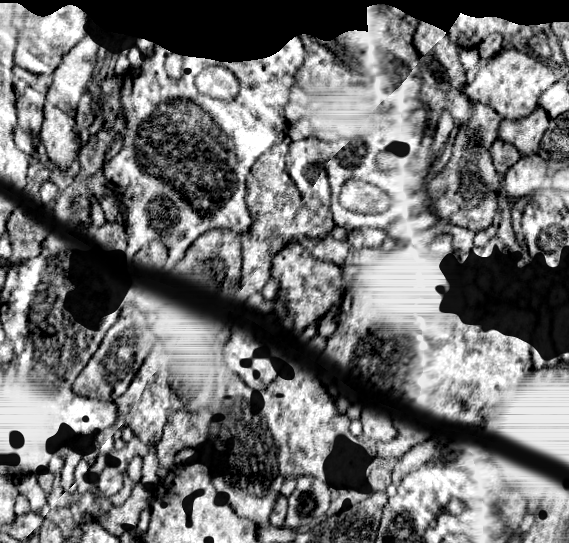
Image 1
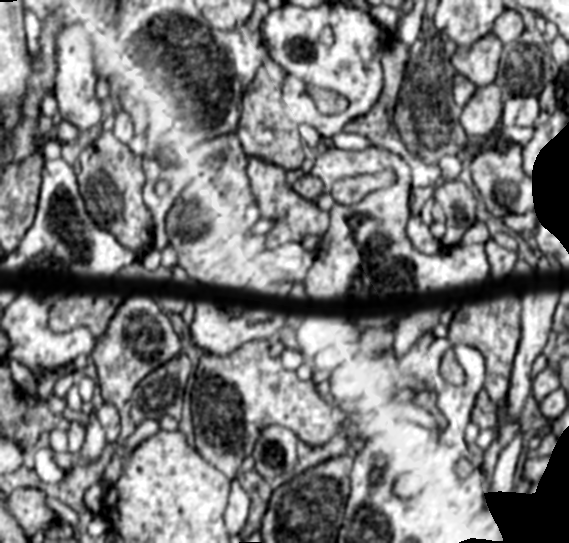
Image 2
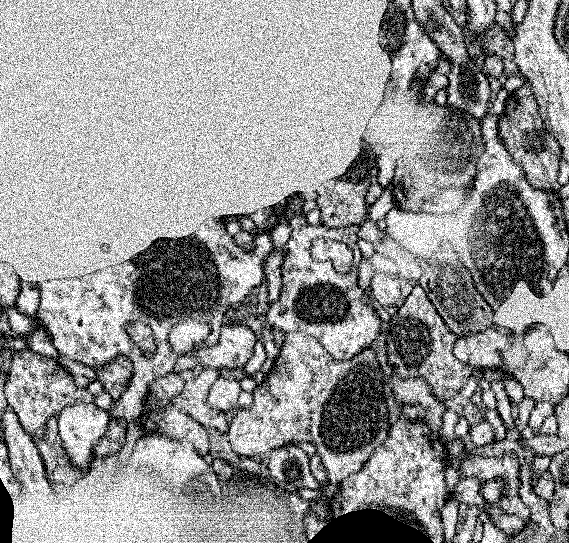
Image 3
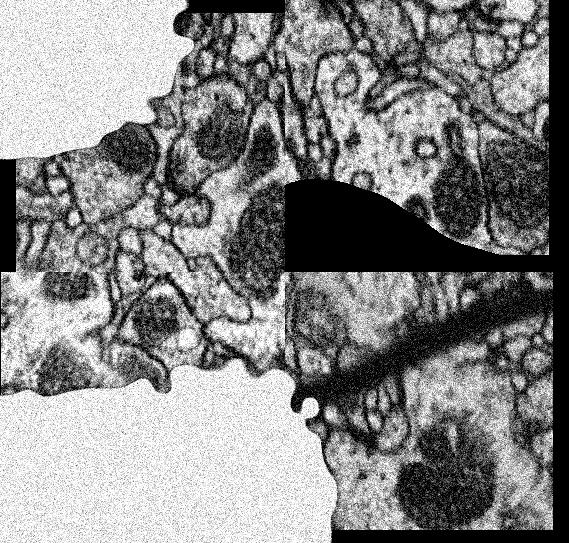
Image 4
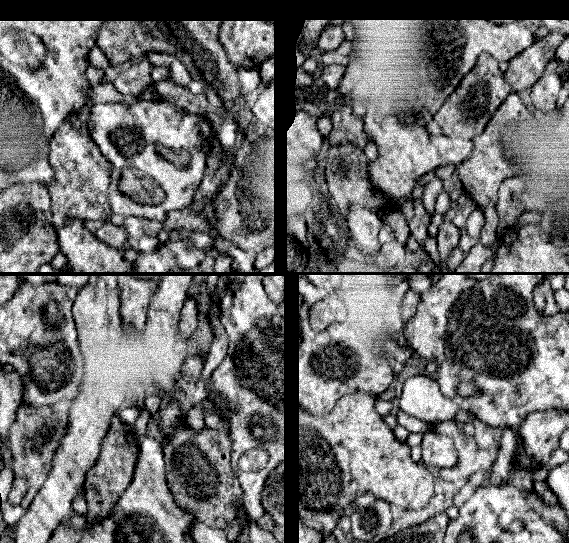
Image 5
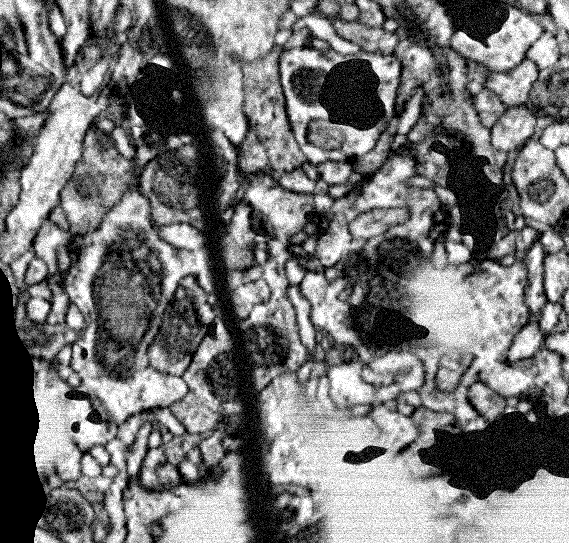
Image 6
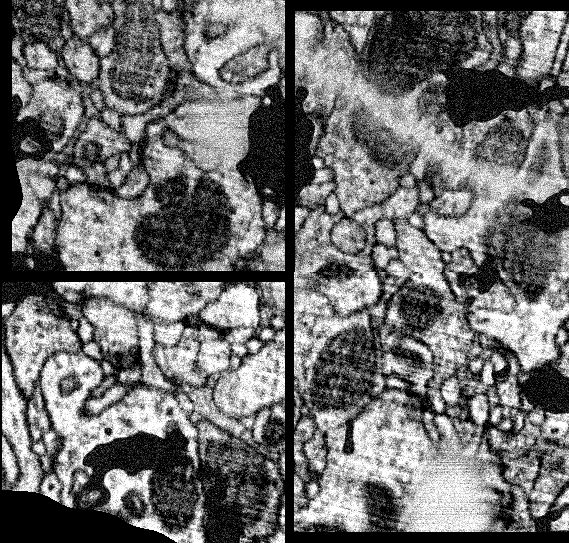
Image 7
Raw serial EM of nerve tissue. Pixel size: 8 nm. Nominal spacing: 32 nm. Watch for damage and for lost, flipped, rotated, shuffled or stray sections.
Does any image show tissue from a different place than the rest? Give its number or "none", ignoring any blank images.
none

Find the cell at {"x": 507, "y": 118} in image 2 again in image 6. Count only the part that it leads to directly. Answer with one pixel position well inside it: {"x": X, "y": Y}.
{"x": 559, "y": 134}

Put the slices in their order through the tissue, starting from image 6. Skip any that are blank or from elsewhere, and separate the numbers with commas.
6, 3, 1, 5, 7, 4, 2

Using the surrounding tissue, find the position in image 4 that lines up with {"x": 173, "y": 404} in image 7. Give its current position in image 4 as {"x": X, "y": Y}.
{"x": 451, "y": 103}

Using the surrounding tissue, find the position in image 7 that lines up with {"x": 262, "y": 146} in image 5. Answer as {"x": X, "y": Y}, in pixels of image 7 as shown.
{"x": 130, "y": 12}

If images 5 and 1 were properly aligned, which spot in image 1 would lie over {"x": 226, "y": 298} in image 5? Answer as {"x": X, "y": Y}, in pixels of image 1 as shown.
{"x": 125, "y": 85}

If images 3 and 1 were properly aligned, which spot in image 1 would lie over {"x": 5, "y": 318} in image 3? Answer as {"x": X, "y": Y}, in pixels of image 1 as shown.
{"x": 565, "y": 367}

